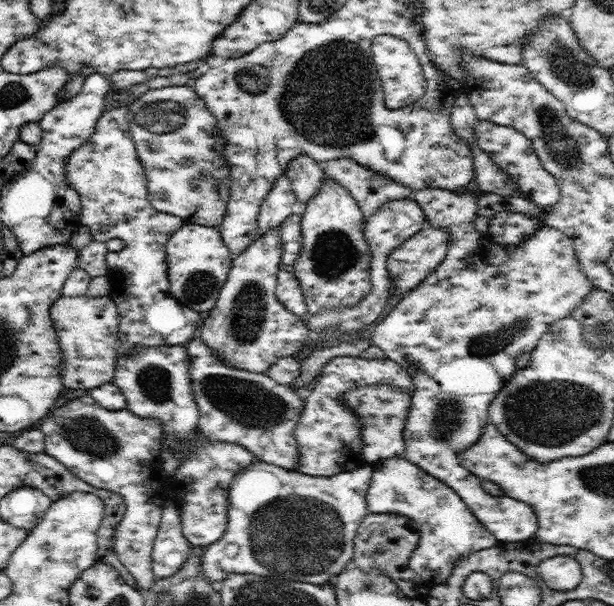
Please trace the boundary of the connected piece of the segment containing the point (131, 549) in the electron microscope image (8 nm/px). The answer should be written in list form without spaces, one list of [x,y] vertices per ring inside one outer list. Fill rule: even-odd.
[[[81,393],[72,401],[53,409],[50,418],[57,422],[57,432],[47,434],[47,426],[43,428],[45,452],[90,486],[111,490],[123,498],[127,512],[115,531],[115,554],[119,562],[135,577],[140,590],[149,589],[156,578],[151,560],[153,545],[161,524],[163,505],[167,501],[167,493],[163,489],[170,487],[170,479],[164,472],[160,458],[162,427],[157,420],[139,418],[127,409],[109,411],[102,408],[88,393]]]

